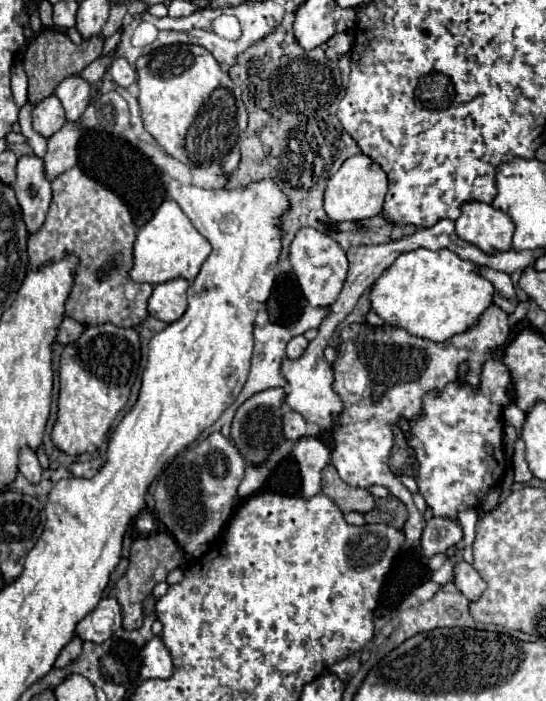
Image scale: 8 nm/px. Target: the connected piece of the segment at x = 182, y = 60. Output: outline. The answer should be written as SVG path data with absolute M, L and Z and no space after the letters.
M192 44L162 46L140 56L136 72L144 128L172 158L188 166L210 166L224 160L242 140L248 112L240 98L240 88L222 72L206 48Z

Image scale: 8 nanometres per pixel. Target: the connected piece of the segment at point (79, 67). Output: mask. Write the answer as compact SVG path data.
M42 30L36 40L32 42L32 46L28 46L26 50L26 56L24 56L24 68L26 68L26 74L28 74L28 98L32 104L38 104L44 96L52 94L56 90L56 86L72 76L72 74L80 74L90 62L94 62L100 54L102 54L102 46L104 46L104 36L98 34L98 36L92 36L92 38L86 38L82 40L82 44L74 44L64 32L60 30Z

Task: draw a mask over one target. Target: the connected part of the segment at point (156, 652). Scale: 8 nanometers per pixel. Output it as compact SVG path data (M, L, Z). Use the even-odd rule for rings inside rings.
M154 636L142 650L140 650L142 666L140 666L140 678L142 680L160 680L172 676L172 658L166 646L158 636Z

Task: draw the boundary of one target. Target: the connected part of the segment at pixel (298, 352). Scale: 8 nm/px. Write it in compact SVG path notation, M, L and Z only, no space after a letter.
M294 336L294 338L288 342L288 346L286 346L286 356L294 360L296 356L302 356L302 352L304 352L306 346L308 346L308 340L306 340L304 336Z

